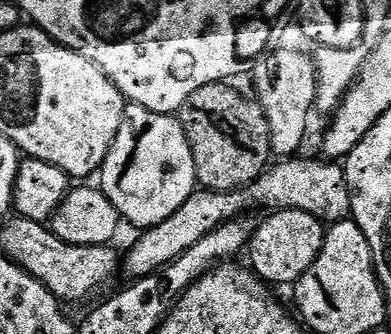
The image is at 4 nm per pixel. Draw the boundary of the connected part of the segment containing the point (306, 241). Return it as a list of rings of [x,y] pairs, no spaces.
[[[285,208],[272,211],[259,224],[259,229],[250,235],[249,253],[251,252],[250,271],[268,285],[294,285],[313,266],[317,254],[323,245],[325,225],[322,220],[313,218],[313,214]]]

